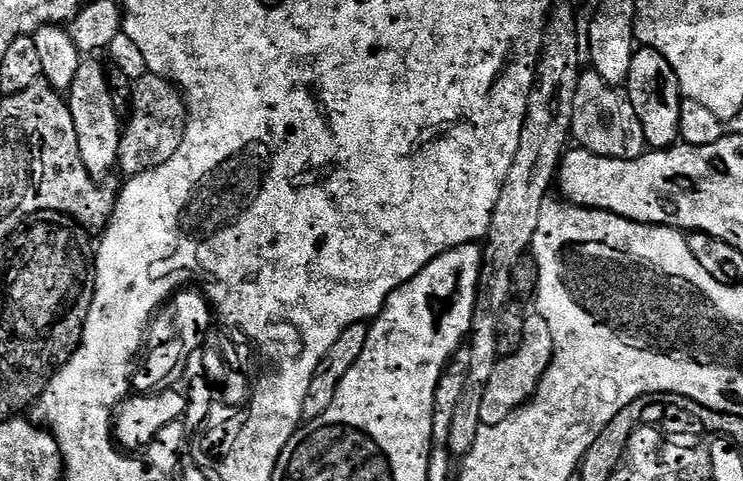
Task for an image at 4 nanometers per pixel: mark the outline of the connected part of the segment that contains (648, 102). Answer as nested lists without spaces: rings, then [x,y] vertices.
[[[643,46],[637,47],[630,66],[626,91],[628,101],[634,106],[634,114],[640,116],[645,141],[651,147],[653,144],[656,148],[668,148],[672,143],[677,143],[680,140],[680,102],[682,97],[678,78],[674,74],[670,62],[666,62],[666,58],[662,58],[662,54],[658,54],[658,50]]]

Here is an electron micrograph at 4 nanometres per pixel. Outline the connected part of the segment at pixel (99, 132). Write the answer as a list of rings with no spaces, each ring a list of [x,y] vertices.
[[[81,59],[78,74],[74,76],[74,82],[66,94],[66,99],[70,114],[74,118],[82,162],[93,178],[104,178],[109,175],[107,172],[111,168],[117,167],[120,159],[122,116],[114,106],[105,65],[100,65],[96,60],[99,59]]]

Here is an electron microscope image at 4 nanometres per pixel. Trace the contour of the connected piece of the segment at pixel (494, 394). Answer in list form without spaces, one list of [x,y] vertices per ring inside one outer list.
[[[538,314],[529,315],[524,322],[522,346],[518,346],[514,354],[500,357],[500,361],[494,366],[494,374],[490,374],[490,382],[486,382],[486,394],[482,398],[481,425],[498,426],[502,418],[510,418],[516,408],[527,404],[552,365],[553,354],[554,338],[550,338],[550,326],[546,326],[546,318]]]

